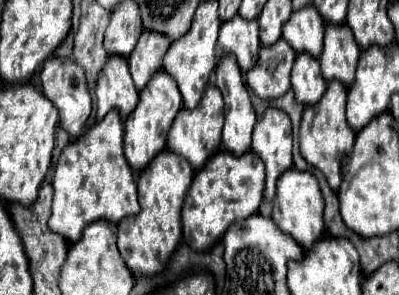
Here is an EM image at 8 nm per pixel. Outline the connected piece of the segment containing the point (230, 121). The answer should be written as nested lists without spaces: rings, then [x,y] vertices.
[[[227,53],[215,67],[215,87],[225,99],[225,127],[223,127],[223,149],[243,155],[251,147],[251,131],[257,121],[249,93],[243,83],[237,61]]]

